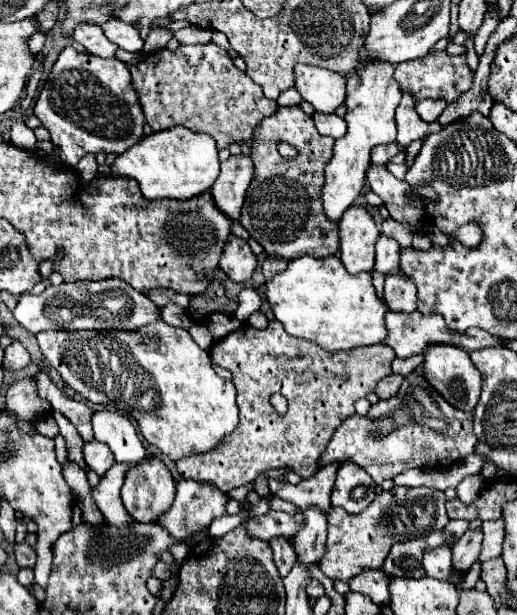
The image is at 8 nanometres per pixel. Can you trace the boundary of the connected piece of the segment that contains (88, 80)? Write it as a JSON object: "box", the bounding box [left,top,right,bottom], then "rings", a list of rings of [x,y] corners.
{"box":[33,45,145,169],"rings":[[[71,45],[59,53],[33,111],[43,127],[49,129],[51,141],[59,145],[61,163],[71,169],[87,153],[105,151],[121,155],[143,137],[145,117],[127,65],[115,57],[103,59],[79,53]]]}

